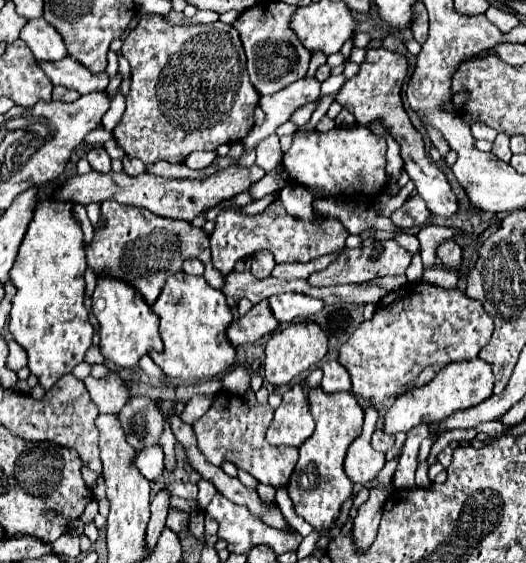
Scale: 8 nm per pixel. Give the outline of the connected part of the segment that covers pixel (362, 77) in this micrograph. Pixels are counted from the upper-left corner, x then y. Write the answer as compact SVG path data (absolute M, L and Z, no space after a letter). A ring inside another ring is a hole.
M367 49L365 61L359 65L359 73L343 83L343 87L337 93L337 103L341 103L345 109L349 109L359 125L367 125L373 119L383 119L385 127L391 129L391 135L401 145L401 157L405 161L405 171L415 181L415 189L425 199L429 211L433 215L441 217L455 217L459 211L457 195L453 193L447 177L431 163L431 159L425 153L425 145L417 129L411 125L409 115L403 109L401 101L401 87L407 75L407 59L401 53L389 51L389 49Z

